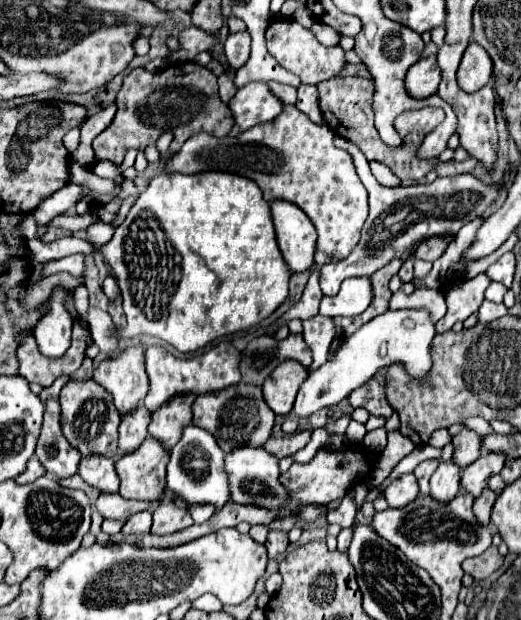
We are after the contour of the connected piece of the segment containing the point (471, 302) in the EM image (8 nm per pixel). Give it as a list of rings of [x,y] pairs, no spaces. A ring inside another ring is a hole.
[[[479,274],[473,280],[457,280],[453,288],[445,292],[447,300],[447,314],[437,322],[437,332],[447,332],[455,322],[467,320],[471,314],[475,314],[485,300],[485,290],[489,286],[489,278],[485,274]]]

